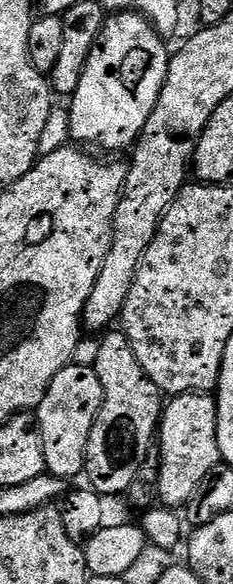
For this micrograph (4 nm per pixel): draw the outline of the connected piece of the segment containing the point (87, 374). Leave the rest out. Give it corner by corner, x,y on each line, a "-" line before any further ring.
78,364
65,365
60,375
52,379
44,399
38,404
36,410
38,434
44,447
46,472
67,479
83,476
88,435
92,431
94,420
104,399
104,387
100,387
100,379
96,375
93,364

